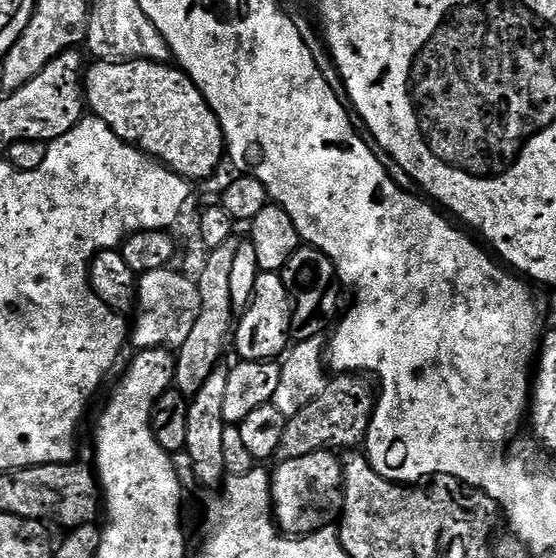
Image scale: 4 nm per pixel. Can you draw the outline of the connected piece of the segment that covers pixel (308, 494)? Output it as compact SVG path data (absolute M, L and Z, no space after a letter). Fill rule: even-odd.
M323 449L310 455L302 455L302 459L280 461L277 466L270 473L270 480L274 520L280 532L290 537L307 537L309 533L329 528L339 518L344 504L344 467L341 458L335 452Z

